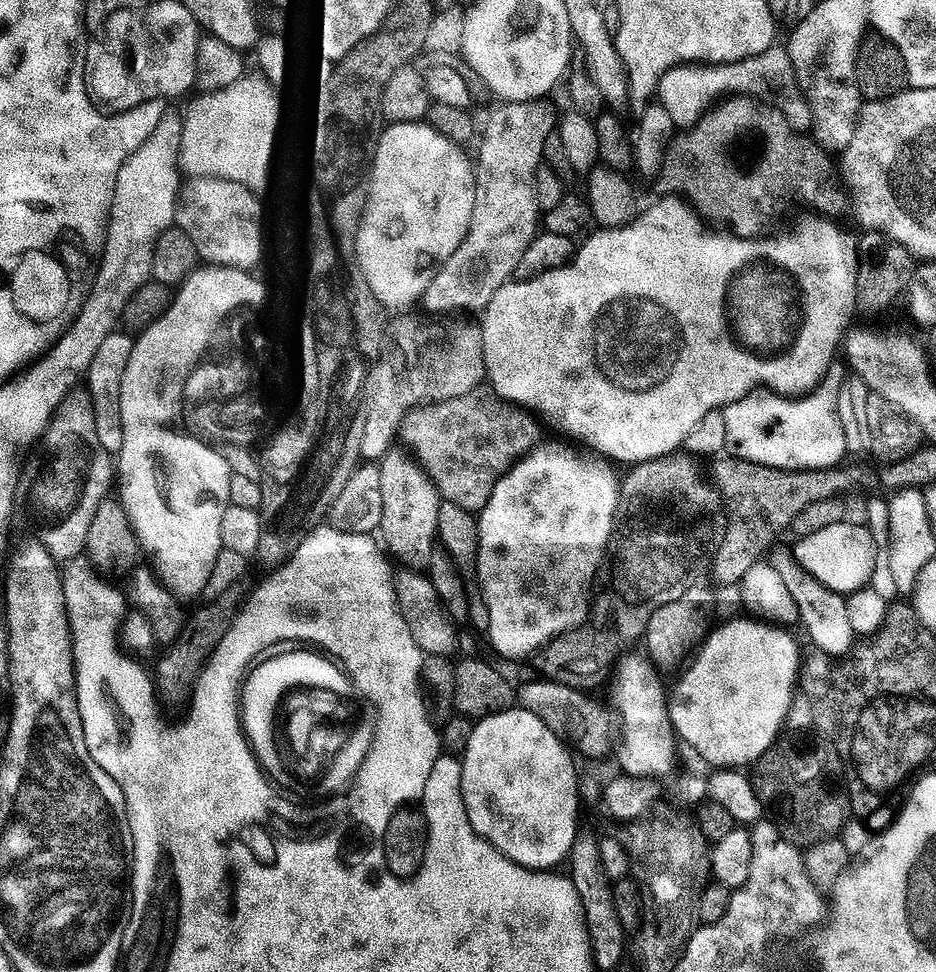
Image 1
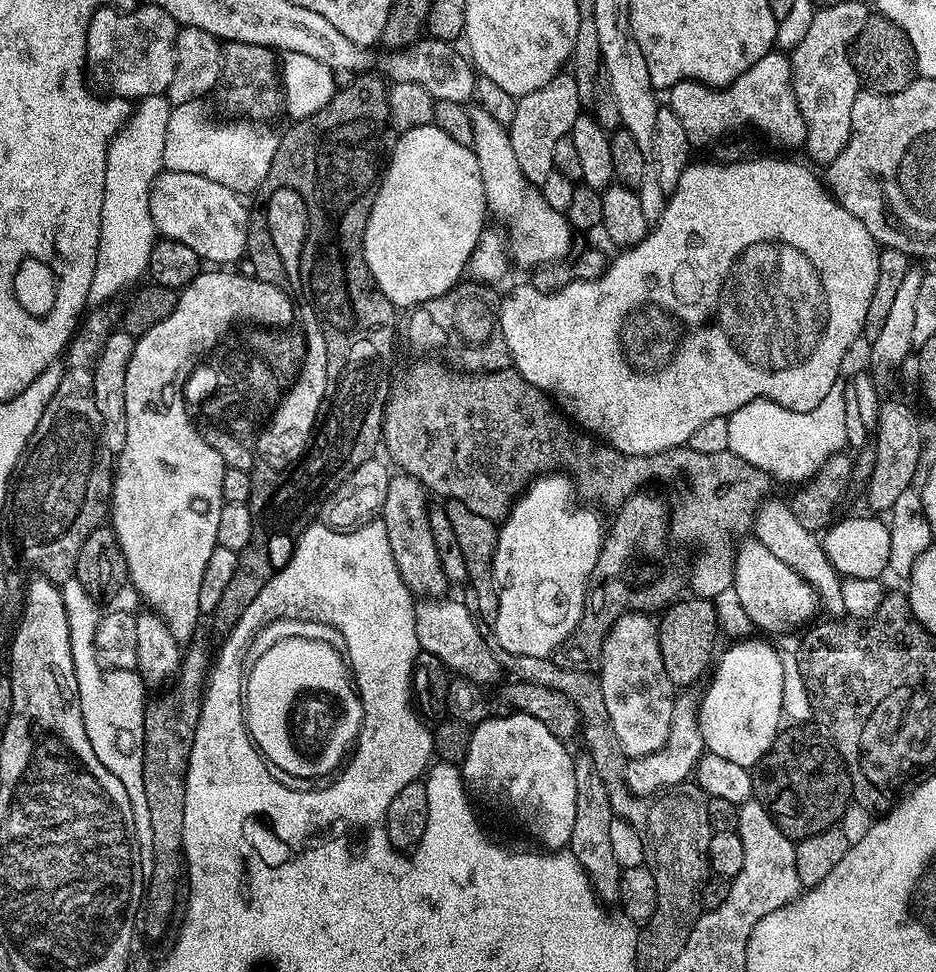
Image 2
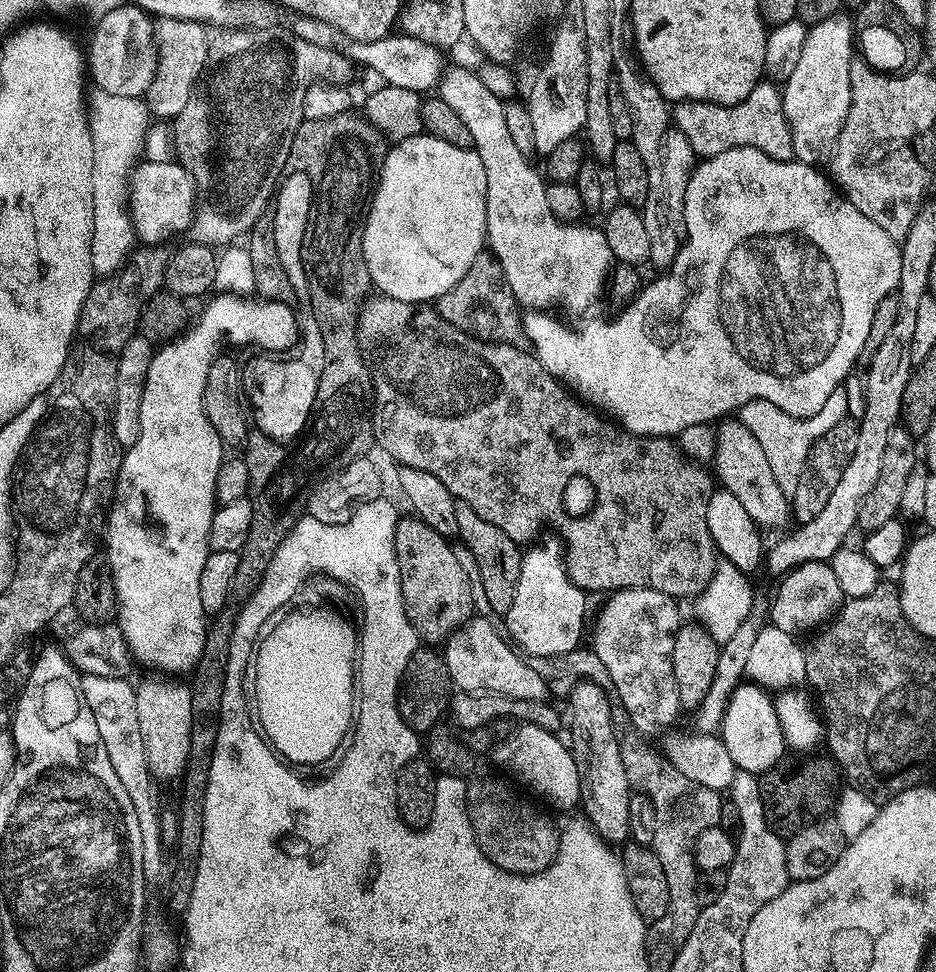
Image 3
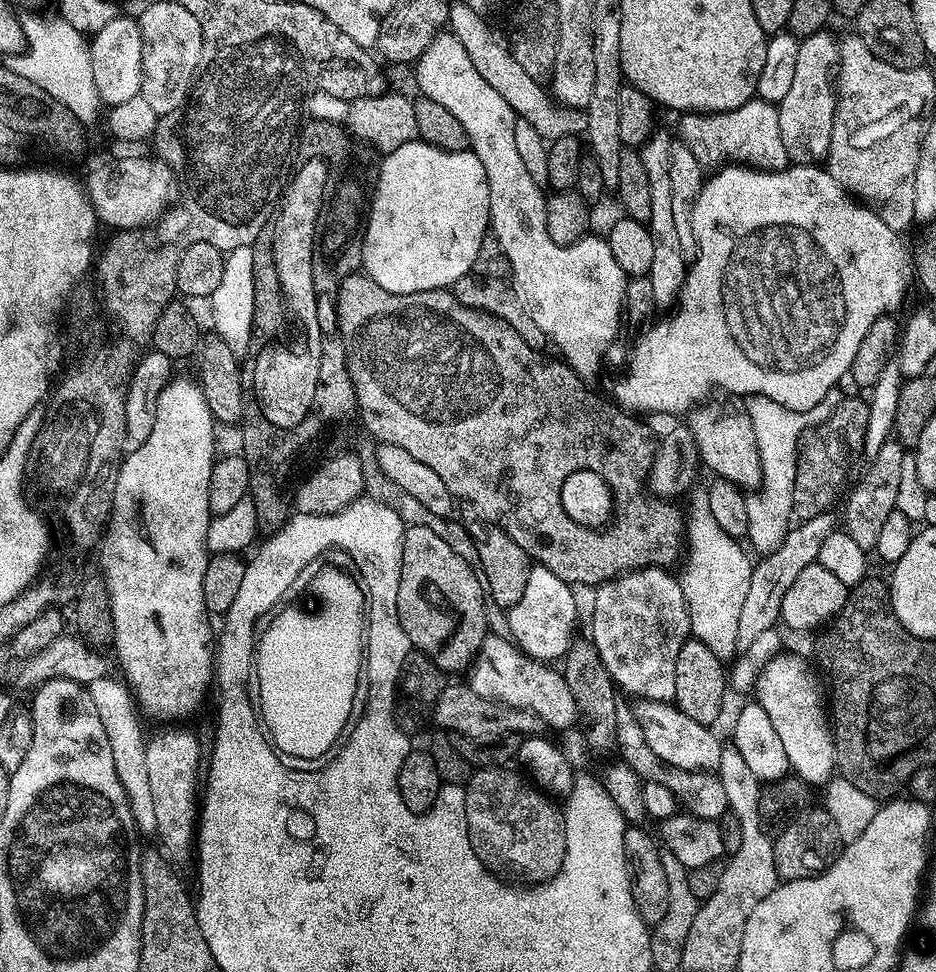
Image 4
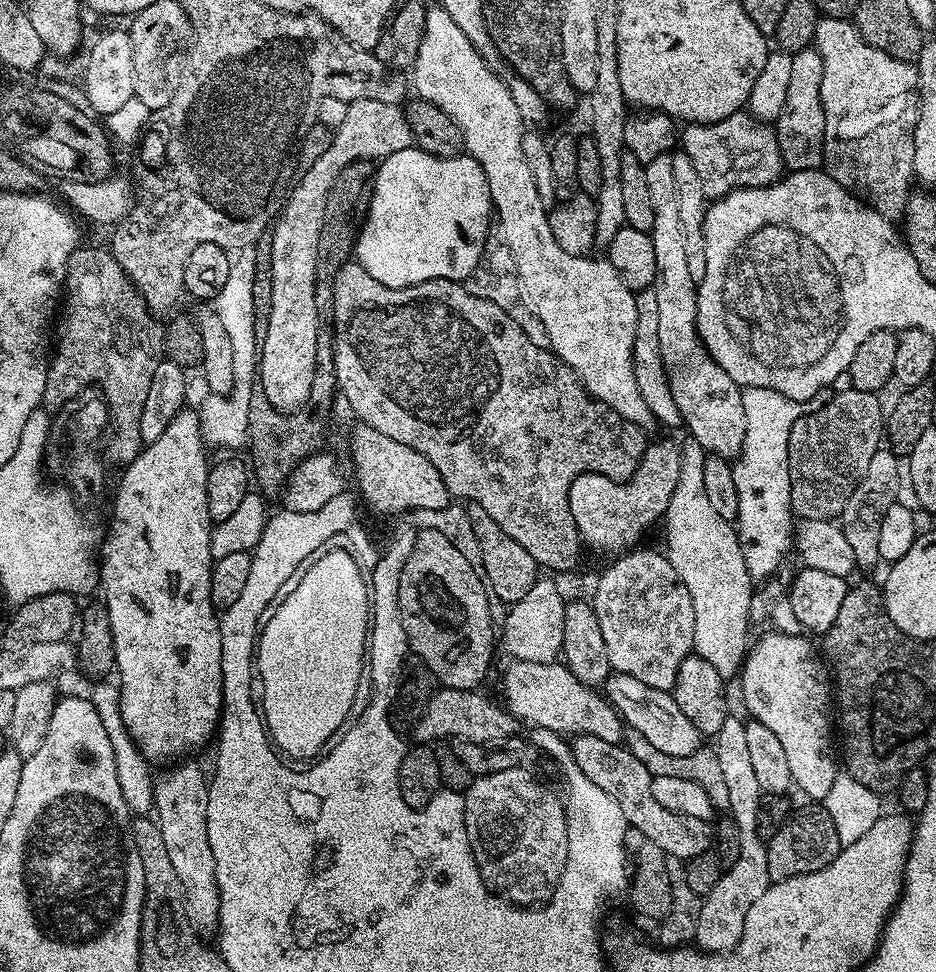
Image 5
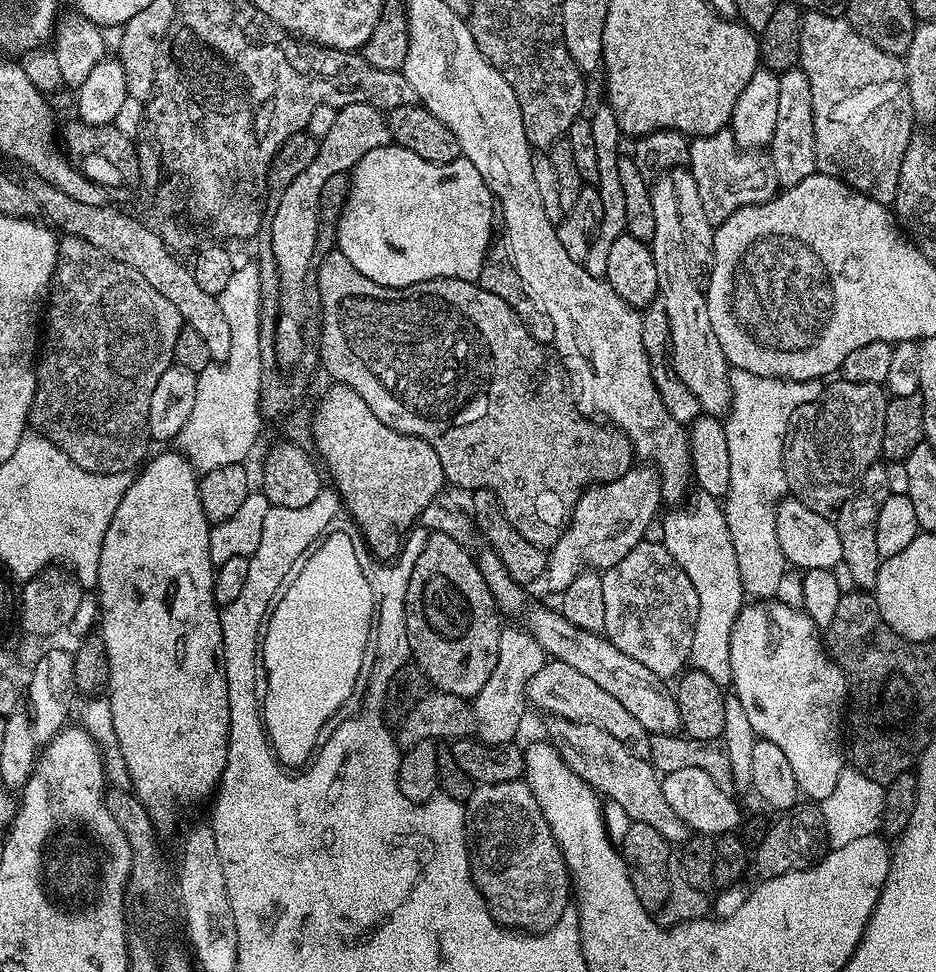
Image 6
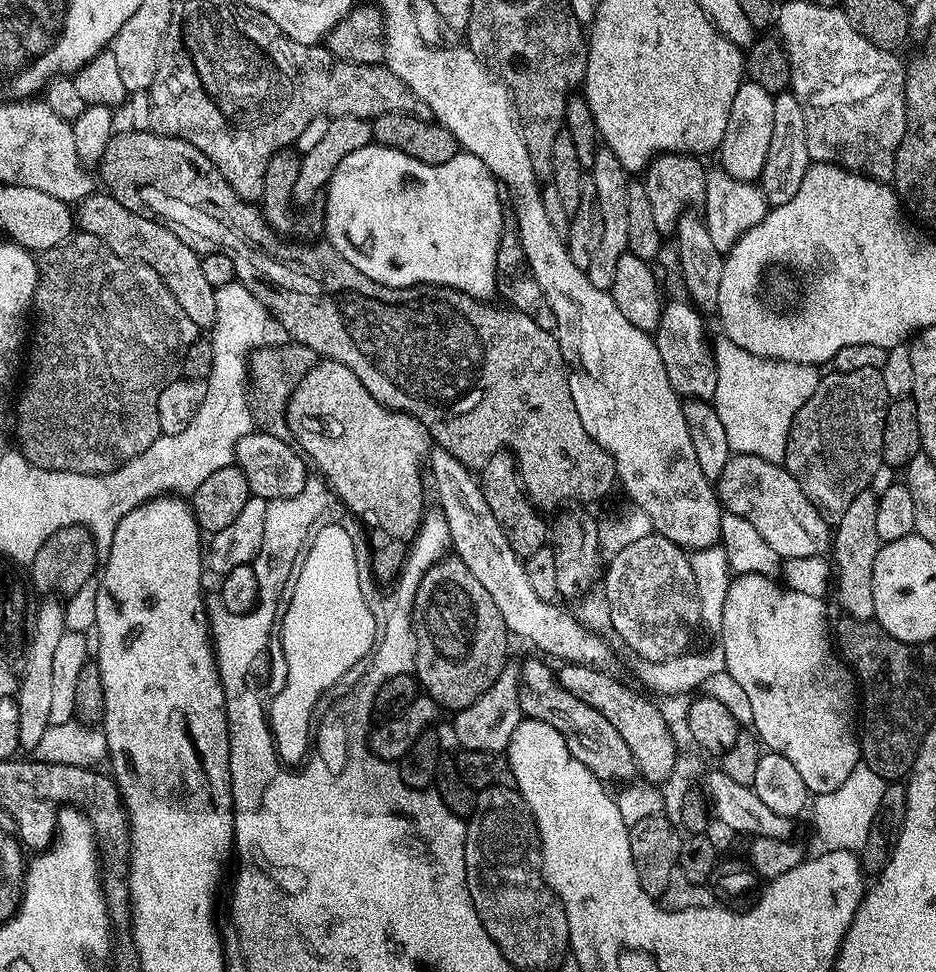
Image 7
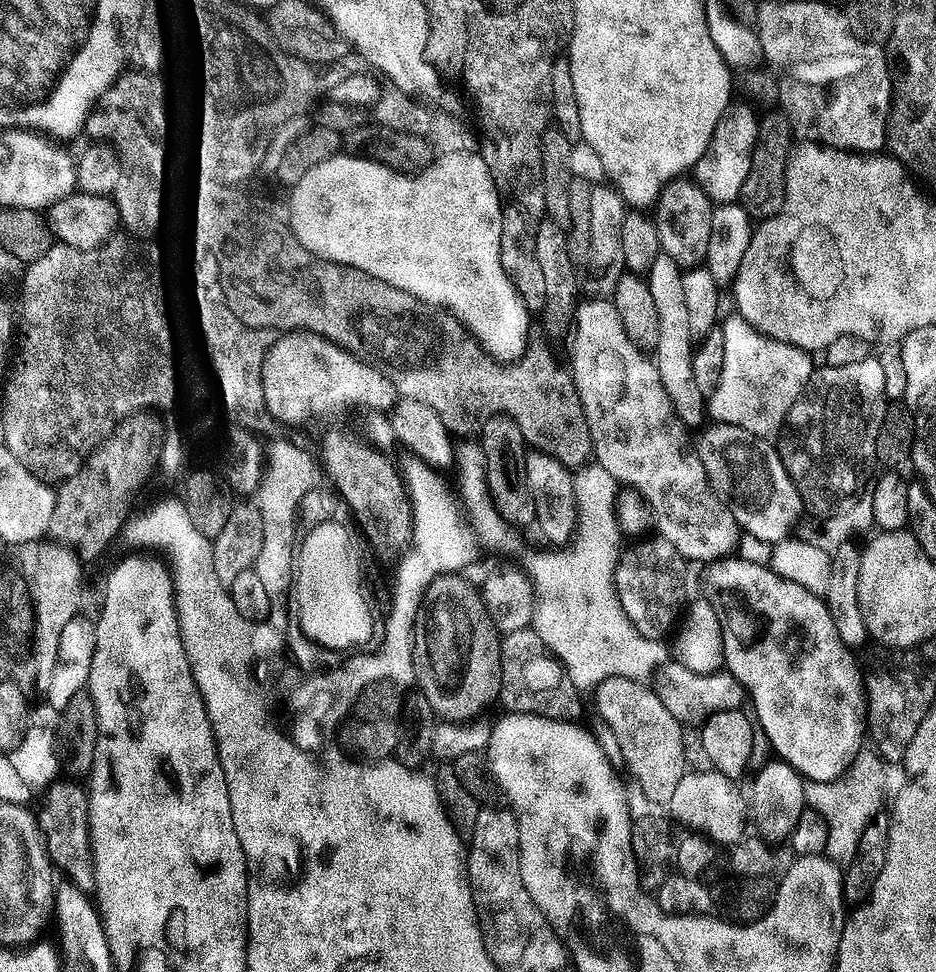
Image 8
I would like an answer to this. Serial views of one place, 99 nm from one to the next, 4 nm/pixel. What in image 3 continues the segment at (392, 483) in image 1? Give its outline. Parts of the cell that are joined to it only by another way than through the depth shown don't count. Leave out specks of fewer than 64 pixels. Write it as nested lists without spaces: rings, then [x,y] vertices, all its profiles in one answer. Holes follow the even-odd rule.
[[[407,514],[408,516],[401,515],[396,522],[396,529],[394,530],[394,554],[398,558],[398,574],[400,575],[400,589],[402,590],[402,602],[406,606],[406,618],[410,618],[410,622],[414,626],[417,637],[424,642],[442,642],[446,640],[461,624],[464,624],[474,612],[472,609],[472,588],[474,592],[474,584],[468,581],[468,572],[464,569],[462,561],[456,557],[456,552],[451,548],[449,541],[443,536],[439,536],[434,530],[430,530],[430,526],[426,526],[426,522],[422,522],[419,516],[415,514]]]

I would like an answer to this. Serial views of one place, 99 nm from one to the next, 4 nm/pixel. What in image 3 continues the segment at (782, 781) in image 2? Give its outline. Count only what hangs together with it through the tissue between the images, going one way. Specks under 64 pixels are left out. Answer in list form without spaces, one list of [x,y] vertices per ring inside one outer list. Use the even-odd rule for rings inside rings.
[[[816,754],[807,755],[810,756],[808,758],[781,758],[775,766],[761,773],[759,777],[759,794],[762,798],[767,824],[775,832],[792,835],[798,830],[804,829],[806,825],[823,819],[835,809],[838,797],[842,792],[842,773],[839,765],[827,755],[824,755],[825,757],[812,755]]]

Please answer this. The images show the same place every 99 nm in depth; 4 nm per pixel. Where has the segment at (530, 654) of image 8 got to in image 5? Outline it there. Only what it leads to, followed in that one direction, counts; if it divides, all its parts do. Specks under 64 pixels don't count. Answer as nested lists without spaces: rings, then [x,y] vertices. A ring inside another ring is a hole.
[[[577,736],[571,741],[574,762],[594,786],[602,791],[622,809],[629,829],[641,832],[654,846],[658,846],[664,855],[681,862],[693,860],[698,854],[709,851],[712,845],[712,824],[702,818],[683,816],[682,813],[670,811],[654,798],[651,793],[652,773],[630,754],[623,744],[602,742],[597,736]]]

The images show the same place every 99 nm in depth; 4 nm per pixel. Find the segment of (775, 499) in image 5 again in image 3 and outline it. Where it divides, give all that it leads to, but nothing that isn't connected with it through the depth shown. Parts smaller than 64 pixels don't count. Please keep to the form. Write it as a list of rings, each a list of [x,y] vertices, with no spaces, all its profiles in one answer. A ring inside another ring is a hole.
[[[844,386],[836,388],[830,394],[827,408],[818,410],[818,414],[813,416],[791,416],[778,410],[774,402],[765,400],[751,400],[738,409],[739,423],[744,424],[746,430],[750,430],[750,434],[754,434],[754,438],[758,440],[758,446],[762,446],[766,458],[770,461],[770,471],[774,473],[774,479],[778,482],[778,486],[782,486],[784,492],[790,494],[798,490],[798,478],[802,478],[814,442],[822,438],[822,434],[826,434],[830,426],[834,426],[849,415],[846,389]]]

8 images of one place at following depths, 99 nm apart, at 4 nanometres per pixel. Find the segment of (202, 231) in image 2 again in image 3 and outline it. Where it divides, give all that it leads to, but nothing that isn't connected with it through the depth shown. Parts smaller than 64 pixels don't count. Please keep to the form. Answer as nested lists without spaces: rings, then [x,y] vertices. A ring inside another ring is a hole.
[[[145,159],[137,164],[130,185],[130,211],[139,243],[144,246],[160,246],[163,240],[168,240],[171,236],[180,236],[183,232],[185,235],[191,229],[193,220],[196,219],[198,211],[196,196],[198,197],[198,185],[183,163],[175,164],[171,159],[166,162],[150,162]]]

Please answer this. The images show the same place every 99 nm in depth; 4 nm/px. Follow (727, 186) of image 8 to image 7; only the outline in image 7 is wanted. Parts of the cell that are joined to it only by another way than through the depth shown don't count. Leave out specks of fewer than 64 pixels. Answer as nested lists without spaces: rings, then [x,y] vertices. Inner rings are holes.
[[[751,82],[740,85],[738,94],[730,106],[730,118],[726,122],[724,137],[718,149],[719,167],[739,180],[759,181],[762,166],[766,162],[766,150],[770,150],[770,137],[774,132],[774,96]]]

